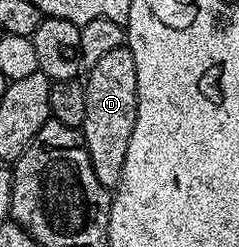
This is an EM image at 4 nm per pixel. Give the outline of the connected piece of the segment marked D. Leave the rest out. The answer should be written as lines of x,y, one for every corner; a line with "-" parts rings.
127,46
109,50
87,69
86,76
87,73
88,80
83,81
86,90
86,118
82,129
82,143
90,154
90,166
94,166
94,174
98,174
98,182
102,182
104,188
112,190
119,185
122,178
122,166
126,162
126,146
130,142
130,134
134,134
138,102
138,74
134,54

